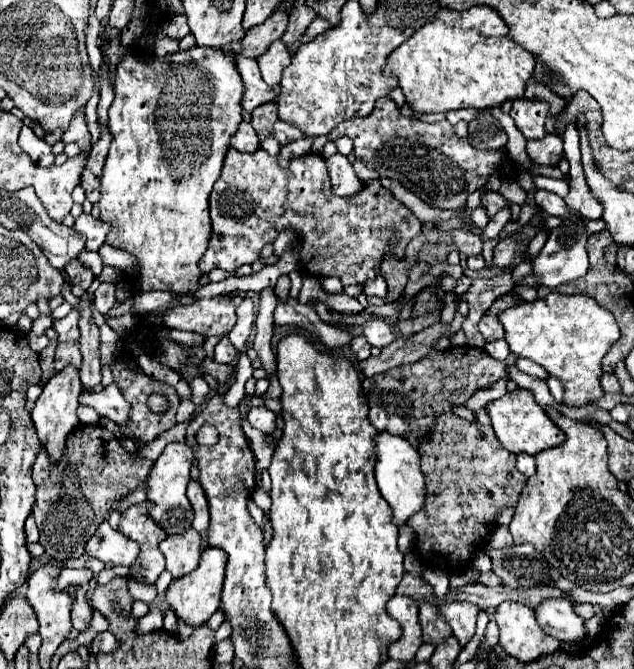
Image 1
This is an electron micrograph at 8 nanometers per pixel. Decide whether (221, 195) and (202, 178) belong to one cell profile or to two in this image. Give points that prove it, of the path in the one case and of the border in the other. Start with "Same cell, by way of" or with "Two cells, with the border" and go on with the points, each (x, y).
Two cells, with the border (201, 272), (199, 261), (208, 249), (212, 233), (209, 197), (215, 181), (220, 177), (223, 163), (230, 147)

